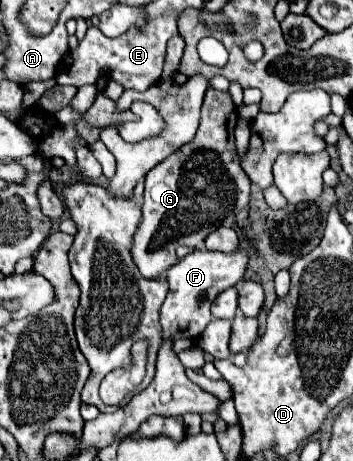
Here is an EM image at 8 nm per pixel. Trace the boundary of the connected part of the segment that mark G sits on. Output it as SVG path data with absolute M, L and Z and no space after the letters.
M209 87L197 135L147 173L143 221L131 249L133 261L147 279L163 275L177 261L175 249L179 245L197 247L211 231L223 225L225 217L237 215L247 207L251 181L239 165L233 137L235 123L237 107L231 93Z

